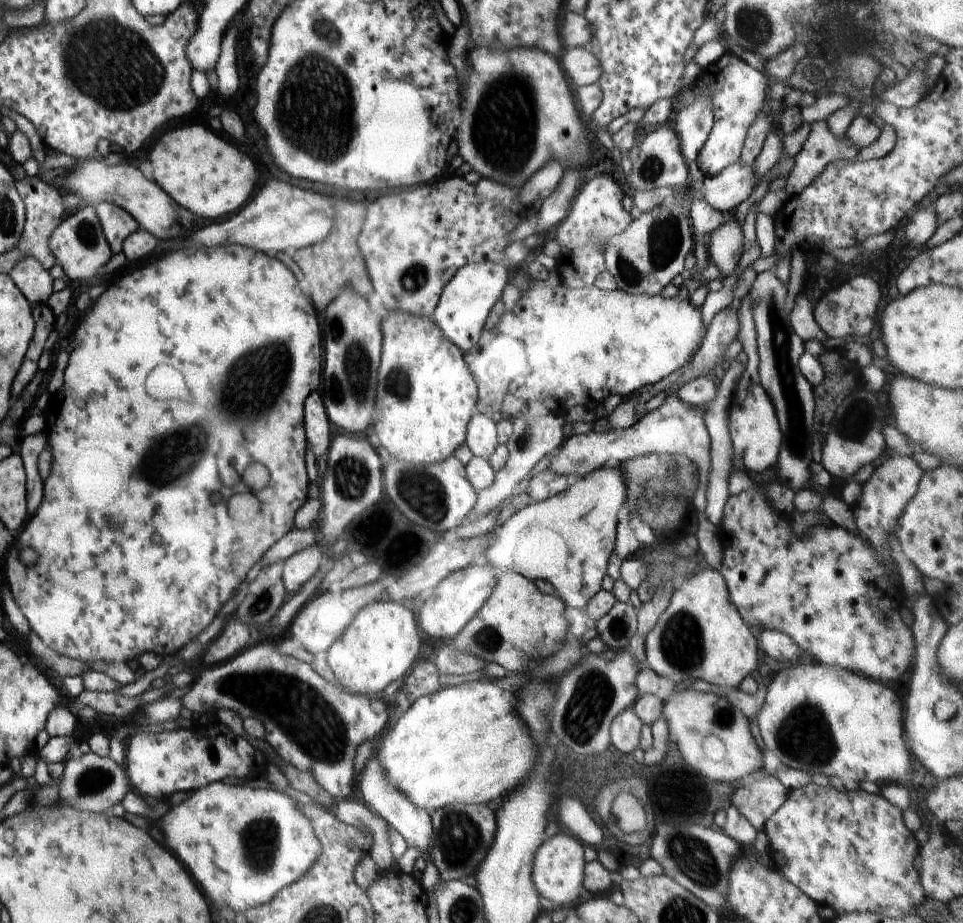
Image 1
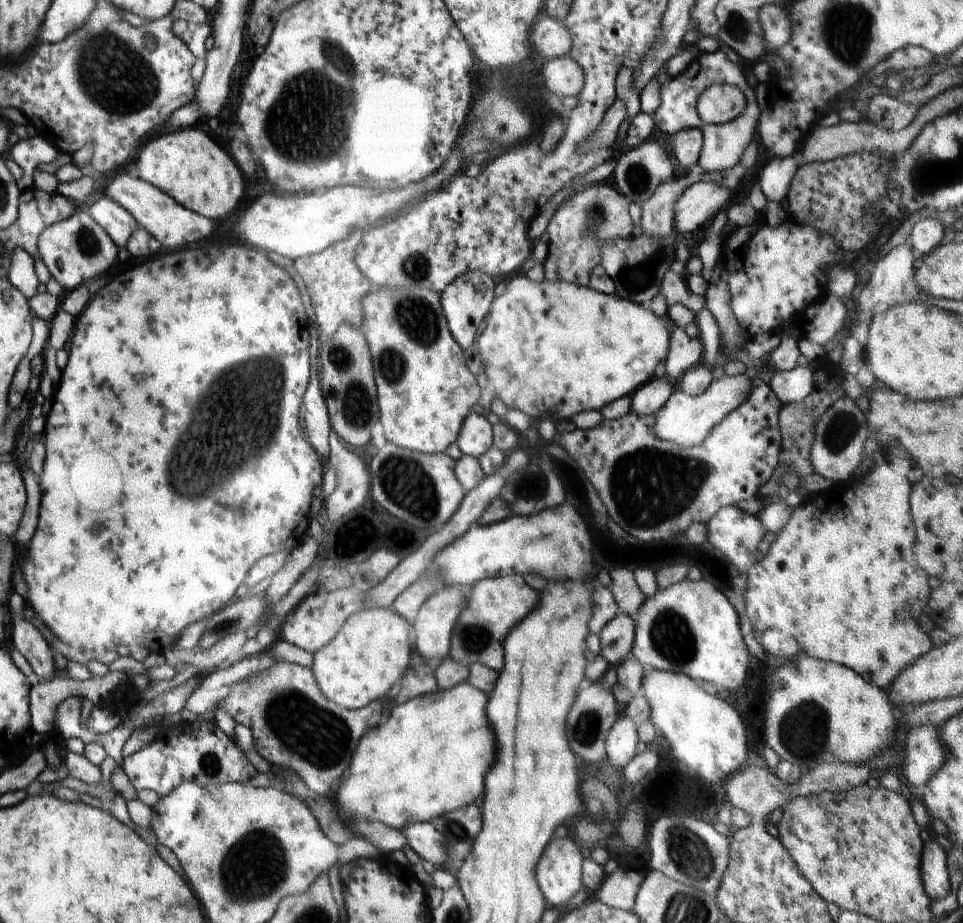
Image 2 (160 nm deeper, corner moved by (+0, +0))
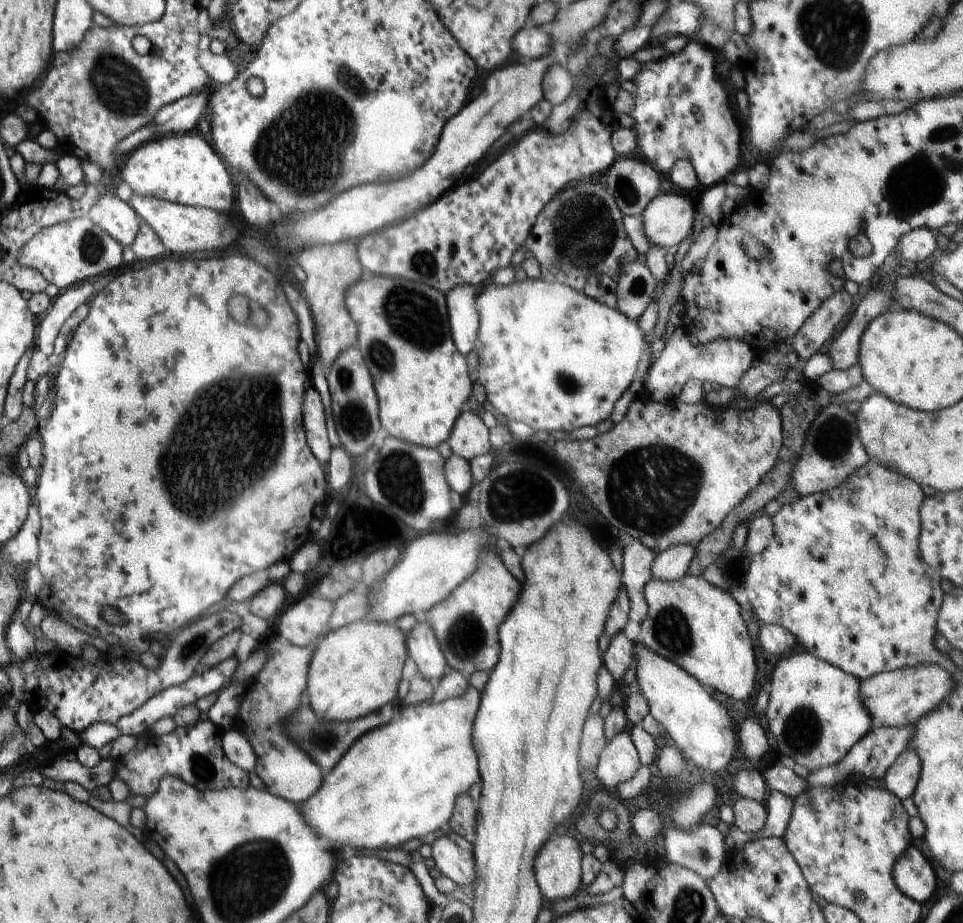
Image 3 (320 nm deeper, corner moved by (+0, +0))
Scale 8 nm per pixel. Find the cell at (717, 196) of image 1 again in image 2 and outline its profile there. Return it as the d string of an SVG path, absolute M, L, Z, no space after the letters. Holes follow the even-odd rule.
M696 182L686 187L674 204L673 230L677 236L692 234L709 218L730 204L732 192L716 183Z

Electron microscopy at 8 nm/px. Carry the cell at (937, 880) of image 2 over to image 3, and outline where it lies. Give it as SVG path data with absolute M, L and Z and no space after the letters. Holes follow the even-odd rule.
M910 844L893 866L893 881L902 894L922 905L935 891L936 874L924 854Z

